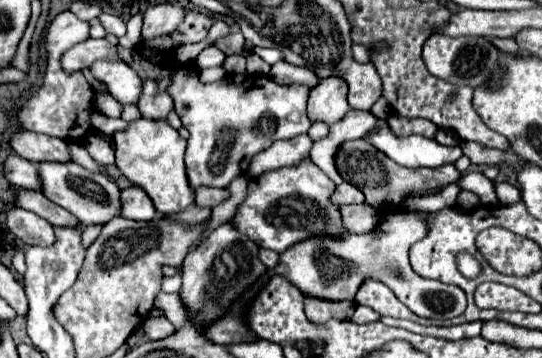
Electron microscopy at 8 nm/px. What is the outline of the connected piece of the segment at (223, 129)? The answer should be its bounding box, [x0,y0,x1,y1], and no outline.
[148,36,310,188]

